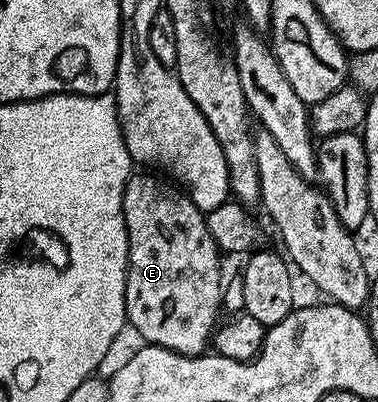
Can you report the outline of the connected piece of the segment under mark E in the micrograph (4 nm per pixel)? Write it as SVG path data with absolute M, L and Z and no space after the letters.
M132 174L123 196L123 218L127 224L127 319L130 328L135 328L146 344L160 345L186 357L197 357L206 350L203 349L206 345L208 348L213 326L221 317L224 287L219 274L221 251L209 235L205 213L194 205L186 192L154 174L148 174Z

